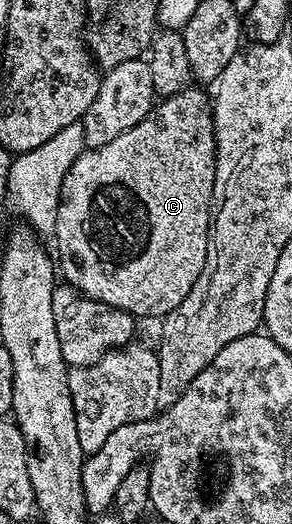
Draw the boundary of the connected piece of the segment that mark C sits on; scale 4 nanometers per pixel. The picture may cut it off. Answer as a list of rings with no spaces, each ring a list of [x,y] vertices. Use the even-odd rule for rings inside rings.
[[[184,87],[171,97],[165,97],[155,106],[155,115],[149,115],[143,121],[139,121],[133,129],[110,139],[105,145],[85,148],[79,157],[76,157],[64,175],[64,181],[60,187],[60,206],[56,212],[56,253],[58,258],[58,269],[63,280],[73,290],[79,291],[83,296],[92,297],[101,301],[103,305],[113,305],[115,309],[124,309],[131,313],[133,318],[156,317],[163,318],[186,295],[190,295],[190,287],[198,279],[202,267],[206,263],[206,251],[208,250],[208,226],[210,224],[210,185],[196,174],[196,136],[200,133],[200,116],[207,114],[210,109],[210,101],[196,89]]]

